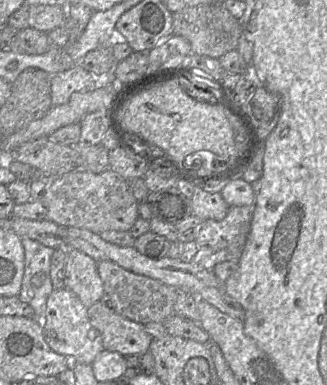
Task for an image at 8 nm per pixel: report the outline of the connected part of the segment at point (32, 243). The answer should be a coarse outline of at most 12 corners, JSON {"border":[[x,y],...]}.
{"border":[[22,238],[24,275],[18,298],[42,321],[54,290],[54,249]]}

